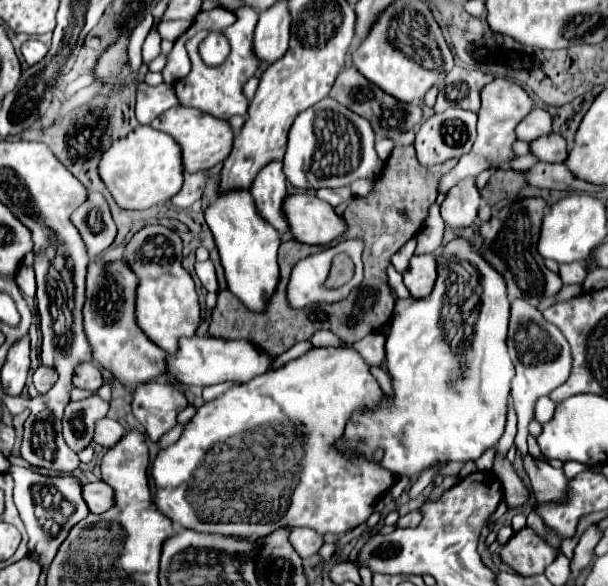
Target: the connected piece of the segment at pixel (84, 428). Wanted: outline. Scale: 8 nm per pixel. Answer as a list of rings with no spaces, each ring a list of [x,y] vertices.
[[[97,394],[81,402],[69,402],[63,416],[63,436],[73,452],[81,452],[93,442],[95,422],[103,418],[107,410],[109,402],[101,400]]]

